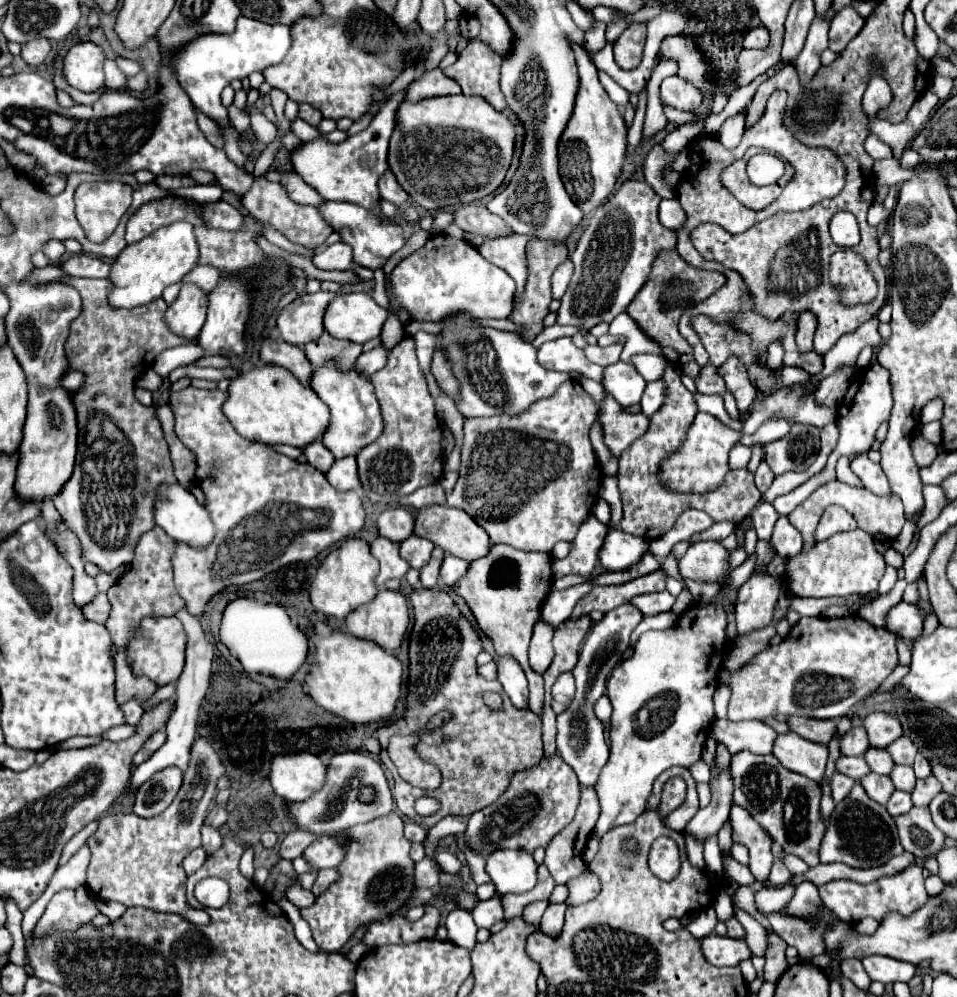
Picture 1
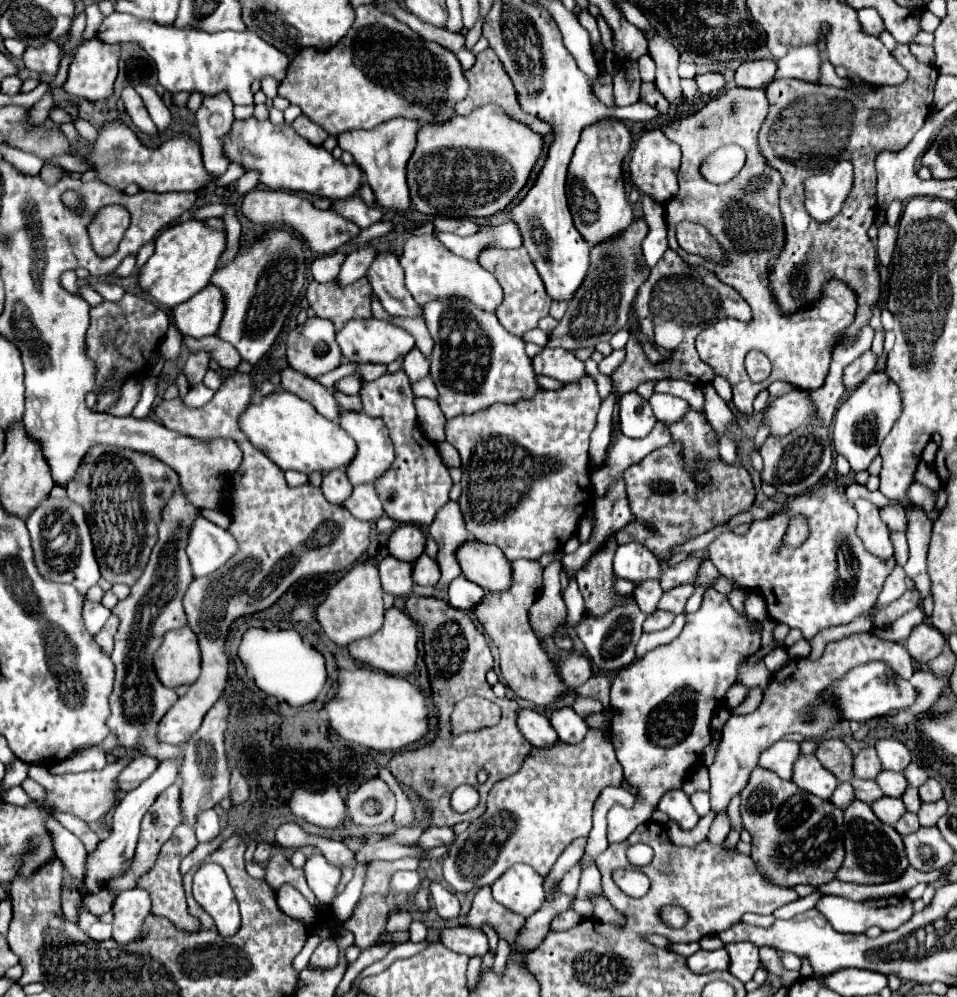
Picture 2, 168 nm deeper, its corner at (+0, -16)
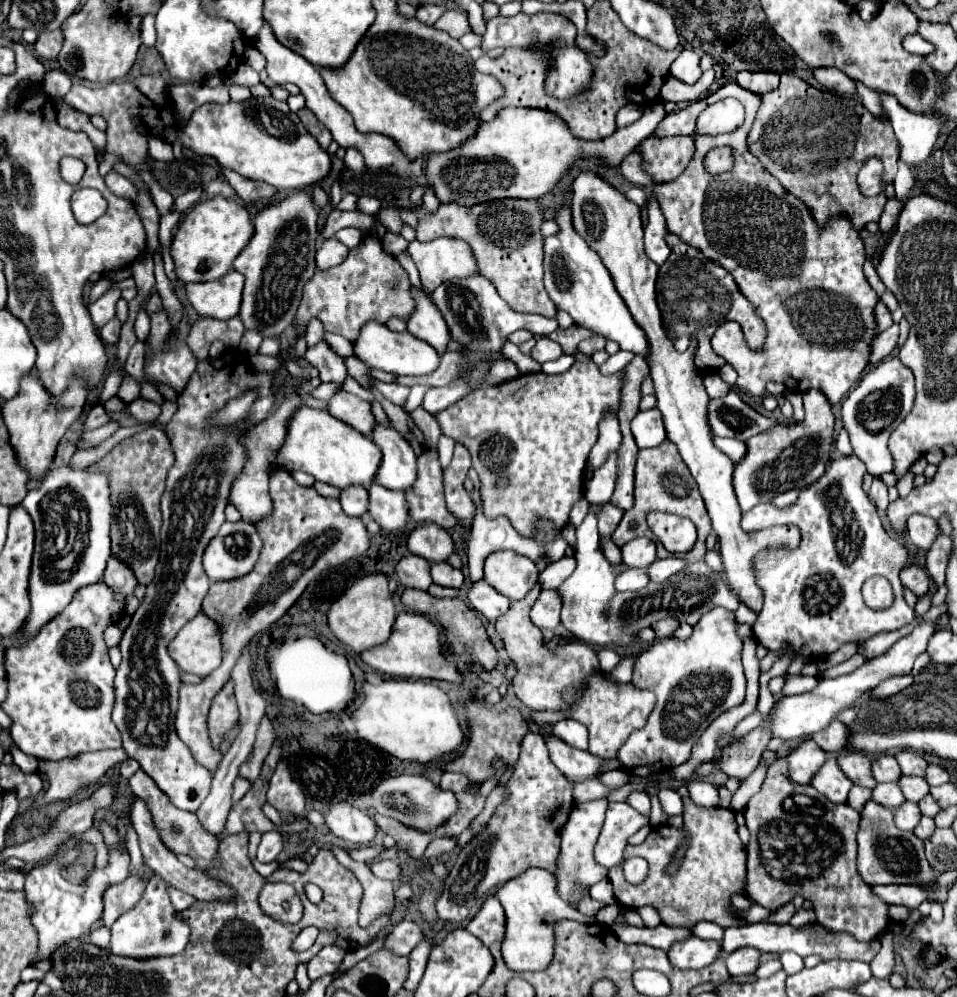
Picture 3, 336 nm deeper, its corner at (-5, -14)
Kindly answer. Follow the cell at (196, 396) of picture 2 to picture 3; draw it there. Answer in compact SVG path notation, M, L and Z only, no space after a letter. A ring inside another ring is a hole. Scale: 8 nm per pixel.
M226 350L216 358L204 358L186 390L178 396L178 412L166 424L176 462L168 470L166 492L162 496L164 524L160 530L160 562L156 566L156 578L148 586L146 598L134 612L120 644L122 664L116 670L116 706L112 720L122 732L122 748L130 758L140 762L142 770L158 784L174 806L188 812L196 812L208 796L212 774L194 760L190 748L174 730L180 670L168 654L168 642L200 612L204 594L210 588L210 578L202 568L202 554L208 542L218 534L218 528L226 522L224 508L230 504L228 494L232 482L248 462L242 440L252 426L260 424L272 412L276 402L272 380L272 374L258 372L250 366L244 352ZM246 390L258 392L246 420L224 426L210 420L210 416L224 408L226 402L242 396Z

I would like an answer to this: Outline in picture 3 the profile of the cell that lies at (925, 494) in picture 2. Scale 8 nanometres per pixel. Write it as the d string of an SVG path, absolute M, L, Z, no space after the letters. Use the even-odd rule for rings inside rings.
M906 472L906 474L898 480L896 488L898 488L898 492L900 492L900 498L904 498L904 496L910 494L910 490L912 490L912 480L914 480L914 474L912 474L912 472Z

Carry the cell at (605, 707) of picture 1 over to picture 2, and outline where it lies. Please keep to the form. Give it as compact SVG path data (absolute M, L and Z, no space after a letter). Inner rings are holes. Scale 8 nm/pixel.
M581 698L581 700L577 700L577 702L573 704L573 708L575 708L583 718L587 718L587 716L593 714L593 712L601 712L603 710L602 704L599 704L597 700L591 700L591 698Z

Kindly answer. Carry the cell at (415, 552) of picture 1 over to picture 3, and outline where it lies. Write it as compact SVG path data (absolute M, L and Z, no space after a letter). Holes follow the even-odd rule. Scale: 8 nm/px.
M440 562L440 564L432 564L432 580L438 586L460 588L464 584L464 574L462 570L452 568L448 562Z

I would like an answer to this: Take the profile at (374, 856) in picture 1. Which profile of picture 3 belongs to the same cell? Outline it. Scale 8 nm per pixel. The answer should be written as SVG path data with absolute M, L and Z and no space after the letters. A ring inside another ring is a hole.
M324 946L324 948L318 952L318 958L316 958L316 960L310 960L310 962L306 964L306 968L308 968L308 978L310 978L310 980L316 980L316 978L320 978L320 976L324 976L324 974L334 972L334 970L338 968L338 964L342 962L344 954L346 954L346 952L340 950L338 946Z

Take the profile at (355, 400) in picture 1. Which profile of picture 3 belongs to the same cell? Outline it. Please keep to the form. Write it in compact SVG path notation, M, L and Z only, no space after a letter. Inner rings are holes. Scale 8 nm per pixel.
M378 424L370 436L382 450L382 464L376 482L390 490L408 490L416 480L416 454L408 440L394 428Z

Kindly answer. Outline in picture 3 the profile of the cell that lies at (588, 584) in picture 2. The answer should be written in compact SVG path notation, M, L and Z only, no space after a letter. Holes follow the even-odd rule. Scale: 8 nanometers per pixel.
M606 502L606 504L600 504L600 512L598 512L598 528L600 528L600 534L612 534L622 518L622 510L618 506L614 506L612 502Z

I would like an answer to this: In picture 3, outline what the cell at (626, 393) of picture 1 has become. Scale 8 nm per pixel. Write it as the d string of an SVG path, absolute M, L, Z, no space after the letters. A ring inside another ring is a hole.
M658 408L638 412L632 420L632 434L636 438L638 448L656 448L666 440L666 430L662 422L662 414Z

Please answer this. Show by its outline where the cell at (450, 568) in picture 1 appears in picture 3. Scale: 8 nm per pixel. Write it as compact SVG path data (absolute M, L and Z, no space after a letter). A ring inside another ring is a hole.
M480 580L480 582L474 582L470 588L468 588L468 604L478 610L480 614L484 614L492 624L504 616L504 612L508 612L508 606L510 606L510 600L502 594L498 594L486 580Z

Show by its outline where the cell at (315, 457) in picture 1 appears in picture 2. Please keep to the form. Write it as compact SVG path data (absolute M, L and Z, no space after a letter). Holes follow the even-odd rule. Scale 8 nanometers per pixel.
M337 468L335 472L325 472L323 474L323 482L321 482L321 490L325 494L325 498L333 504L343 504L343 500L351 494L353 486L347 480L347 474L343 468Z

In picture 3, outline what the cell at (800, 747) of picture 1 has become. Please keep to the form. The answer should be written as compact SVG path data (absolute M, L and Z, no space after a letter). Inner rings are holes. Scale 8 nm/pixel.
M828 756L824 766L818 770L818 774L812 780L812 786L824 794L830 802L844 804L848 800L848 792L854 786L852 780L846 778L846 774L840 770L834 756Z

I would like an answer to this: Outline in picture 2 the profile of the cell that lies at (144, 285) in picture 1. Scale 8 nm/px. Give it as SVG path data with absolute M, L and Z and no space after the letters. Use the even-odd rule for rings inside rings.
M185 220L159 234L155 242L155 254L139 268L139 286L149 292L161 306L175 308L189 300L209 284L219 256L225 250L225 232L203 226L201 220Z

